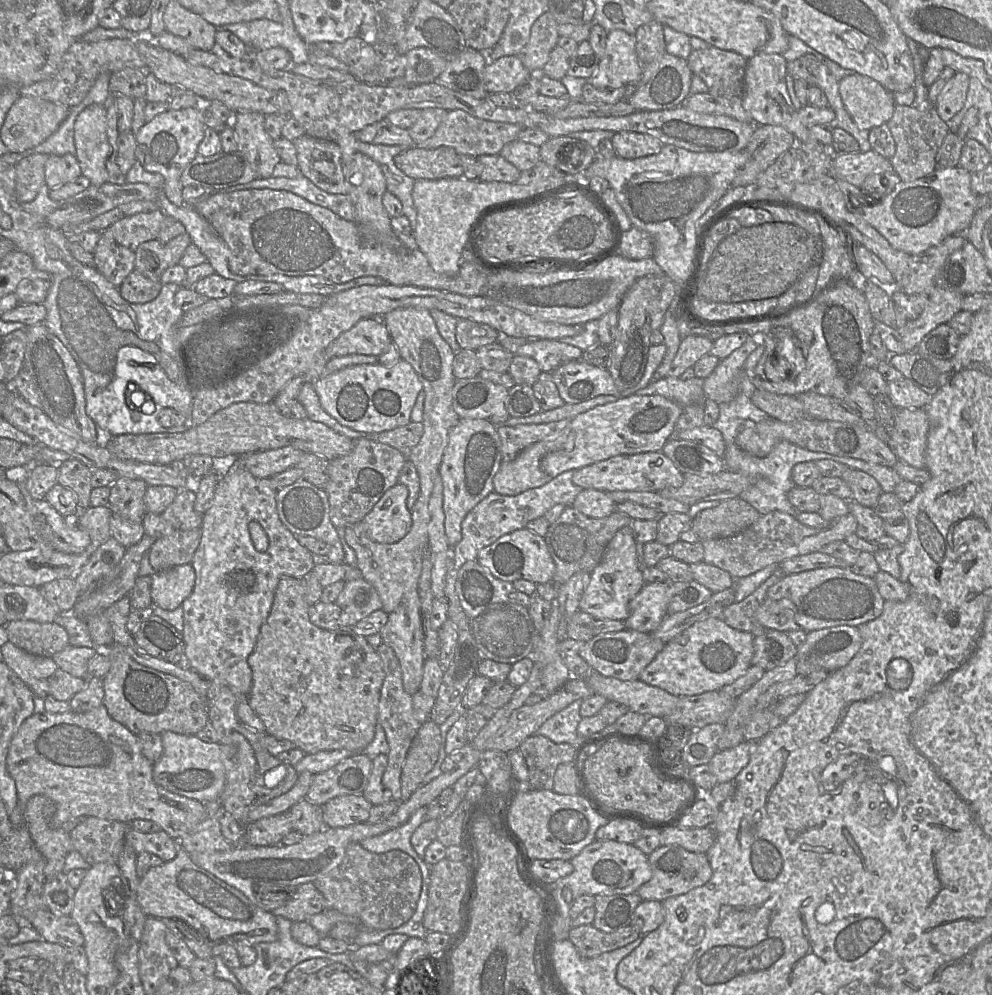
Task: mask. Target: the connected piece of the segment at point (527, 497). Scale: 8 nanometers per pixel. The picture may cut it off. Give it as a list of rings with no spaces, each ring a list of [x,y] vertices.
[[[574,470],[565,471],[540,487],[514,496],[501,495],[496,492],[488,494],[462,521],[462,538],[453,548],[455,568],[459,570],[466,562],[477,560],[482,548],[491,545],[503,535],[525,528],[529,521],[544,516],[554,505],[571,506],[576,496],[583,490],[572,482],[573,474]]]

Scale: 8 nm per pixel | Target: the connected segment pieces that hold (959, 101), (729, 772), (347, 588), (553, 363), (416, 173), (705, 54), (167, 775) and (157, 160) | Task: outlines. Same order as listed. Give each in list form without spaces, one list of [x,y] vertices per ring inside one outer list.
[[[955,72],[933,104],[939,116],[950,121],[965,103],[970,77],[962,72]]]
[[[744,741],[735,747],[717,751],[709,762],[717,783],[733,781],[749,763],[755,742]]]
[[[364,578],[347,581],[335,603],[341,609],[341,628],[352,628],[371,613],[382,609],[377,591]]]
[[[527,340],[513,350],[516,356],[527,356],[534,359],[541,371],[552,372],[570,361],[580,360],[583,350],[560,340]]]
[[[413,146],[396,156],[394,162],[404,174],[415,181],[463,177],[464,175],[460,155],[450,147],[424,149]]]
[[[714,46],[692,50],[687,58],[689,68],[707,85],[708,93],[722,97],[741,97],[748,59]]]
[[[172,731],[163,732],[161,737],[163,753],[153,766],[155,783],[170,792],[202,803],[219,799],[225,787],[227,760],[237,753],[236,746],[207,743],[196,734],[184,735]]]
[[[201,106],[182,110],[167,110],[147,122],[135,135],[137,142],[135,156],[143,168],[164,177],[163,192],[176,206],[184,205],[181,175],[187,165],[196,157],[197,149],[204,139],[206,126],[201,114]]]

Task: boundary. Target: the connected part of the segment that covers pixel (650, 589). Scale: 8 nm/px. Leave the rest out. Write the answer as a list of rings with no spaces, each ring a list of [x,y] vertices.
[[[648,583],[629,603],[629,615],[625,628],[644,633],[653,632],[667,613],[667,583]]]

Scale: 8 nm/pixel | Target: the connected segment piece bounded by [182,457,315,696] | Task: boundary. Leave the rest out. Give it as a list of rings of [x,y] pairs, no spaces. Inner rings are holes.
[[[241,457],[232,458],[227,462],[220,463],[224,467],[222,468],[222,474],[219,476],[219,481],[216,486],[214,496],[208,505],[202,520],[201,525],[201,540],[196,549],[191,565],[196,573],[195,585],[192,593],[183,601],[183,617],[184,627],[182,631],[182,638],[184,641],[184,659],[185,664],[190,669],[196,671],[200,676],[220,685],[228,686],[232,691],[238,694],[249,695],[252,687],[252,670],[248,664],[248,657],[253,652],[261,626],[267,619],[274,600],[275,591],[279,580],[284,576],[291,576],[294,578],[305,578],[314,568],[313,554],[298,541],[298,537],[295,536],[280,520],[276,506],[276,494],[277,490],[272,487],[270,478],[256,478],[254,477],[244,466]],[[251,521],[258,522],[268,537],[268,549],[265,552],[257,551],[254,548],[248,525]]]

